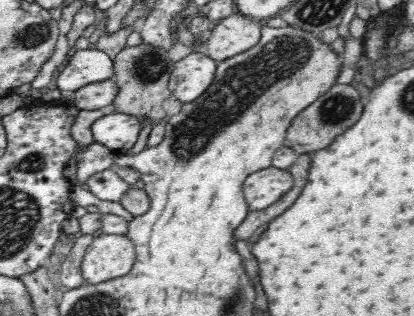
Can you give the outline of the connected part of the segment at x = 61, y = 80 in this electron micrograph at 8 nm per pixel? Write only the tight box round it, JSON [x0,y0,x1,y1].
[55,49,114,93]

